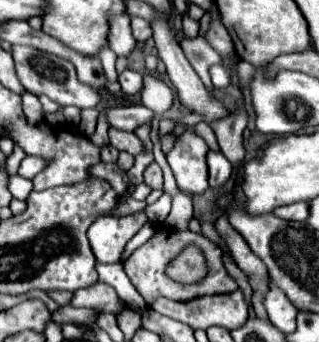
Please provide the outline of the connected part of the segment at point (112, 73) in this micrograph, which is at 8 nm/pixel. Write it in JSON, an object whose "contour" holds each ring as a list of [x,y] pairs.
{"contour":[[[107,46],[102,48],[99,53],[99,58],[102,62],[104,73],[109,82],[115,82],[118,80],[118,73],[116,71],[115,63],[117,56],[115,53]]]}

